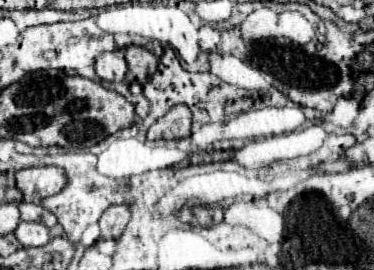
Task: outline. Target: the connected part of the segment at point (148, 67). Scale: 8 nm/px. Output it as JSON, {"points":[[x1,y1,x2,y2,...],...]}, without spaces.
{"points":[[130,45,126,47,126,63,128,63,128,71,130,75,138,81,138,83,146,83,146,79,156,71,158,65,158,57,154,53,150,53,144,47,138,45]]}

